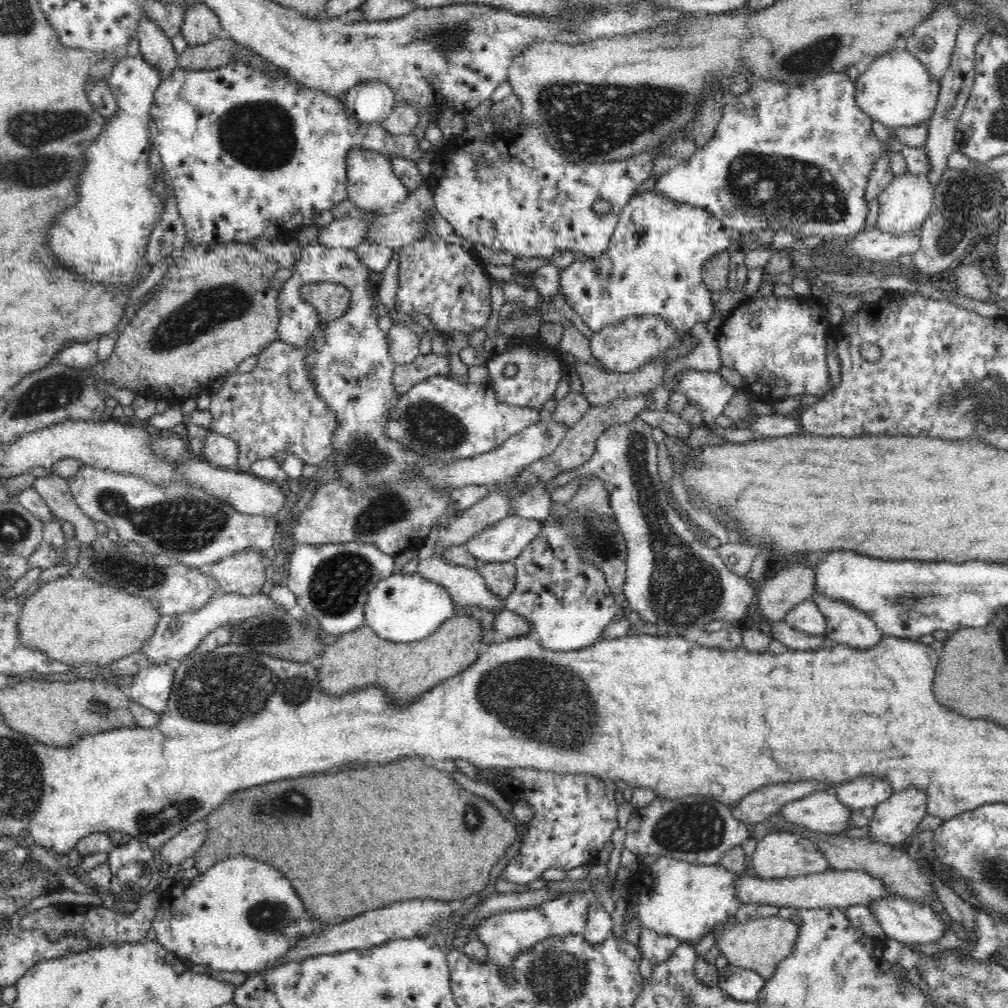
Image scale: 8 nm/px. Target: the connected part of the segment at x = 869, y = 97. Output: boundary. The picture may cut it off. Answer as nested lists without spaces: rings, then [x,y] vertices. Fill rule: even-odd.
[[[890,50],[859,75],[855,81],[855,101],[872,120],[888,128],[919,125],[934,114],[941,89],[939,82],[931,78],[926,67],[910,52]]]

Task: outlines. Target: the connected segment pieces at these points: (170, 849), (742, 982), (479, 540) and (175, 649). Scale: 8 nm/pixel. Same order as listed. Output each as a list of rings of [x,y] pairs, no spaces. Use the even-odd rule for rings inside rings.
[[[207,817],[201,818],[198,822],[189,824],[161,846],[159,861],[166,861],[172,867],[177,867],[182,860],[196,854],[208,834]]]
[[[730,963],[722,969],[717,969],[717,973],[717,985],[738,1002],[754,1001],[767,981],[753,970]]]
[[[516,514],[482,530],[466,542],[468,552],[478,560],[513,561],[543,528],[542,521],[525,519]]]
[[[232,592],[220,594],[220,596],[214,596],[196,612],[188,612],[176,616],[161,616],[155,627],[154,635],[144,643],[141,651],[147,654],[151,665],[175,666],[182,662],[182,660],[186,660],[188,656],[191,656],[192,652],[196,652],[198,644],[216,628],[226,626],[226,624],[231,624],[238,620],[243,621],[251,616],[272,614],[272,612],[279,611],[280,609],[283,608],[262,592],[255,592],[251,595]]]

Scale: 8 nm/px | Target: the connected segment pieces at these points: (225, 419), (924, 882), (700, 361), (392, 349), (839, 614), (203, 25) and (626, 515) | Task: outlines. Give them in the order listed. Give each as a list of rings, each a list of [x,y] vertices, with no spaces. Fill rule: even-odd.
[[[274,341],[257,354],[258,362],[256,366],[246,373],[234,372],[226,376],[222,388],[215,394],[211,394],[209,413],[212,415],[212,422],[209,427],[198,426],[192,422],[187,426],[189,452],[194,456],[201,457],[204,442],[208,436],[232,439],[238,443],[239,454],[236,470],[248,472],[250,467],[257,460],[263,458],[273,458],[278,452],[291,452],[302,459],[305,464],[315,464],[328,459],[333,451],[334,434],[338,430],[339,422],[326,406],[315,389],[313,378],[309,376],[309,370],[305,362],[309,344],[304,348],[294,348],[290,344],[282,341]]]
[[[779,813],[770,816],[766,822],[762,822],[760,825],[749,825],[749,828],[754,832],[757,838],[772,833],[776,828],[788,832],[796,832],[796,834],[800,834],[800,836],[808,838],[814,844],[818,845],[818,848],[824,853],[824,856],[826,856],[830,869],[836,871],[864,871],[872,878],[881,880],[885,888],[893,895],[897,894],[902,898],[929,904],[935,908],[937,912],[943,913],[944,911],[940,899],[938,899],[938,893],[936,893],[936,889],[934,889],[934,885],[932,885],[932,879],[922,871],[922,867],[918,865],[916,861],[909,858],[908,854],[898,849],[897,846],[870,842],[864,838],[840,837],[838,834],[814,832],[813,830],[808,830],[805,826],[795,826],[795,824],[786,822],[781,818],[781,814]]]
[[[700,322],[692,328],[691,334],[699,339],[699,343],[695,349],[692,349],[686,356],[682,356],[680,360],[673,362],[667,369],[662,379],[666,390],[671,390],[677,383],[675,378],[686,369],[712,371],[717,368],[716,354],[719,352],[719,348],[715,337],[716,332],[708,330],[705,323]]]
[[[394,322],[387,333],[389,353],[394,364],[410,364],[420,355],[421,338],[406,324]]]
[[[816,589],[813,590],[811,599],[825,616],[825,634],[834,644],[846,645],[858,650],[870,650],[882,640],[884,634],[869,615],[844,601],[826,597]]]
[[[196,2],[187,10],[180,33],[189,46],[196,46],[218,38],[222,28],[219,16],[204,3]]]
[[[634,418],[632,422],[612,424],[597,438],[594,456],[578,468],[563,471],[545,483],[546,493],[555,494],[557,487],[571,482],[575,478],[595,474],[601,478],[609,490],[611,508],[619,523],[622,535],[626,539],[627,572],[621,599],[628,600],[631,610],[638,612],[641,622],[646,623],[649,630],[670,637],[681,636],[693,641],[697,632],[703,631],[712,620],[723,620],[726,624],[739,622],[753,606],[758,586],[762,577],[754,585],[745,576],[734,574],[720,558],[715,549],[702,545],[694,539],[692,531],[682,521],[682,517],[668,503],[668,495],[658,475],[658,447],[652,435],[653,427],[642,418]]]

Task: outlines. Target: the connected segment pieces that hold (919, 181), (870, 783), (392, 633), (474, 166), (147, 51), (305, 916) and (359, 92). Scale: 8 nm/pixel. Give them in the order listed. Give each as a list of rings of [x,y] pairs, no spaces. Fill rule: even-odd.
[[[910,172],[895,177],[890,185],[878,196],[878,222],[876,229],[894,235],[911,234],[920,229],[929,218],[930,206],[935,196],[935,188],[927,176],[916,176]]]
[[[874,775],[844,782],[836,788],[835,792],[840,802],[852,811],[875,808],[893,794],[890,783]]]
[[[418,572],[392,574],[382,579],[369,592],[365,602],[365,625],[389,642],[416,642],[436,633],[439,626],[457,616],[449,592],[436,582],[426,580]]]
[[[489,116],[481,122],[480,126],[476,128],[465,129],[460,135],[453,136],[446,140],[438,153],[436,153],[435,160],[432,165],[432,173],[426,179],[426,185],[429,186],[434,193],[434,204],[435,210],[442,216],[454,229],[454,233],[458,235],[461,239],[468,240],[469,242],[484,244],[488,248],[493,248],[494,250],[500,250],[500,252],[508,252],[512,254],[515,258],[518,257],[544,257],[545,259],[550,258],[556,250],[569,250],[576,253],[578,257],[597,257],[608,250],[611,238],[614,235],[616,226],[618,225],[618,220],[622,209],[628,201],[633,198],[633,193],[636,189],[645,181],[652,176],[651,171],[654,166],[655,157],[653,152],[646,152],[638,156],[633,156],[633,158],[624,161],[615,161],[612,163],[603,164],[586,164],[582,162],[572,163],[566,160],[566,156],[562,156],[560,152],[556,152],[553,146],[549,145],[548,139],[545,134],[535,128],[535,126],[524,126],[521,124],[515,130],[504,131],[495,130],[492,126],[492,121]],[[604,199],[611,202],[612,207],[608,214],[595,214],[592,212],[591,206],[597,200]]]
[[[143,7],[137,38],[139,39],[139,54],[146,59],[146,62],[153,64],[159,70],[161,80],[170,76],[177,66],[179,55],[175,52],[171,39],[153,24],[153,20],[145,16]]]
[[[242,856],[223,859],[222,862],[218,862],[216,866],[210,867],[210,870],[207,870],[205,874],[199,873],[198,876],[192,878],[192,880],[175,880],[173,884],[165,890],[164,894],[162,894],[162,900],[159,902],[159,908],[152,924],[152,930],[157,935],[157,941],[179,957],[188,958],[190,962],[198,964],[198,966],[209,966],[212,970],[245,972],[248,974],[255,971],[260,972],[278,965],[278,960],[281,960],[281,956],[284,956],[290,947],[296,946],[298,941],[305,939],[312,933],[321,931],[324,927],[327,927],[324,922],[314,920],[314,918],[304,910],[302,900],[296,896],[294,888],[290,886],[290,880],[288,880],[286,876],[282,876],[282,872],[278,872],[276,868],[272,868],[272,866],[268,866],[268,864],[256,862],[256,860],[252,860],[252,858],[242,858]]]
[[[379,80],[359,82],[347,92],[345,108],[362,123],[386,120],[395,106],[394,92]]]

